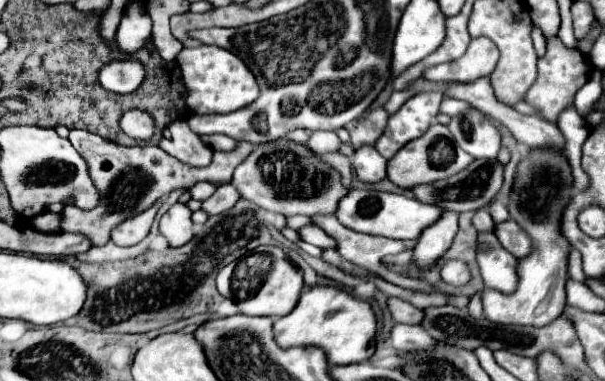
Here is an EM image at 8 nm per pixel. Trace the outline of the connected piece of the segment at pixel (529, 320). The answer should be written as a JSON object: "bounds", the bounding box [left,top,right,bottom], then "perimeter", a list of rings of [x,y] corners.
{"bounds":[482,150,572,326],"perimeter":[[[530,150],[530,154],[518,164],[514,188],[510,194],[510,218],[516,220],[532,238],[534,252],[520,260],[518,274],[520,282],[516,292],[502,294],[498,290],[482,292],[484,318],[496,324],[516,324],[516,326],[546,326],[556,320],[566,306],[566,256],[570,244],[558,236],[558,220],[562,216],[564,206],[570,202],[572,188],[572,172],[566,156],[558,156],[556,152]]]}

